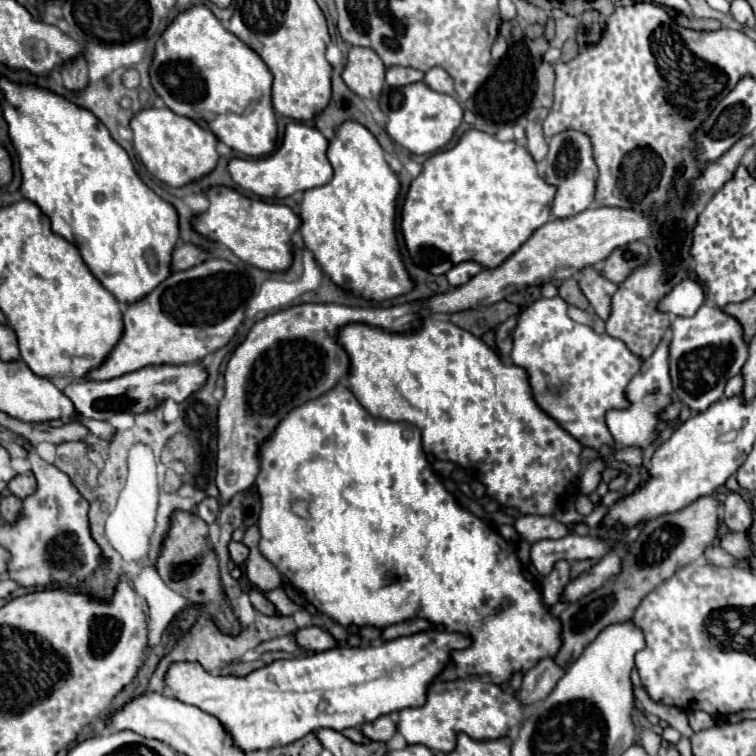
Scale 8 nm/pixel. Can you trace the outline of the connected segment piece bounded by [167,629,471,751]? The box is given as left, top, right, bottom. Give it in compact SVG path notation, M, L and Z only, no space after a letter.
M429 629L429 631L421 631L421 633L415 633L415 635L399 637L399 639L393 639L393 641L383 641L383 643L377 643L377 645L367 645L367 647L335 647L335 649L329 649L329 651L305 655L301 659L275 661L271 665L265 665L263 669L257 669L257 671L249 673L247 677L221 677L221 675L215 677L215 675L207 673L199 663L173 663L169 667L169 671L167 671L167 689L171 689L179 701L191 703L191 705L199 707L201 711L217 717L227 727L227 731L233 735L233 741L235 741L235 745L239 749L243 749L243 751L273 749L273 747L285 747L285 745L293 743L293 741L305 737L307 733L313 733L313 731L323 729L323 727L329 727L329 729L335 729L335 731L343 731L347 727L361 727L363 723L375 721L381 715L389 715L389 713L395 713L395 711L401 711L401 709L407 709L407 707L421 707L423 705L423 699L427 699L427 683L433 683L443 673L443 669L447 669L451 665L451 653L453 651L465 649L469 645L471 645L471 637L469 635L455 633L455 631L445 631L445 629Z

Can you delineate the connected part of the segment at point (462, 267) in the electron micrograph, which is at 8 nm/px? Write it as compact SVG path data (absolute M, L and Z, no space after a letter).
M465 261L465 263L459 263L455 265L451 271L447 271L447 281L449 285L455 289L455 287L461 287L463 283L467 283L469 279L473 279L483 267L479 263L473 263L473 261Z

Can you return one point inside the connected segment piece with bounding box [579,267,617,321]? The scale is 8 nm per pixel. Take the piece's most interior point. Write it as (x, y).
(598, 289)

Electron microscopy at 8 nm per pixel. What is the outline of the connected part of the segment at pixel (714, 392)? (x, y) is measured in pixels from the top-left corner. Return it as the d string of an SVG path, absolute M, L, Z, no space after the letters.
M703 305L693 317L675 317L671 321L669 343L669 373L675 397L693 413L703 413L711 403L719 401L725 383L741 371L747 359L741 325L721 309L709 305Z

